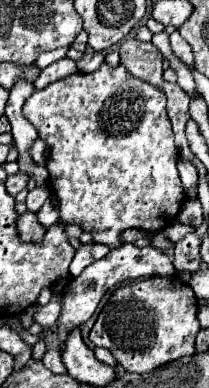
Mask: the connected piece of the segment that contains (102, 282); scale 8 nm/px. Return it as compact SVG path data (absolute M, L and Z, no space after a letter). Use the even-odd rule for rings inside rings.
M122 244L114 250L108 252L108 256L104 256L102 260L90 264L78 278L72 280L72 294L70 298L64 302L62 306L62 314L58 318L58 324L60 324L60 342L64 342L66 334L84 324L96 310L100 298L106 294L106 290L114 288L116 284L128 280L128 278L142 278L142 276L174 276L174 266L172 266L172 260L158 248L154 246L144 246L144 248L138 248L134 244Z

